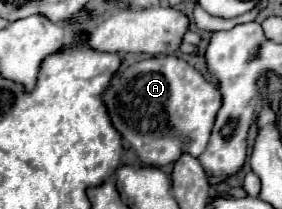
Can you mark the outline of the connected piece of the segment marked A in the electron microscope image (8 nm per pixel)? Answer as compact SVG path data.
M170 54L152 56L118 70L104 92L104 102L114 128L144 158L144 166L162 168L174 164L182 154L198 158L206 150L222 96L216 82L206 80L186 60Z

